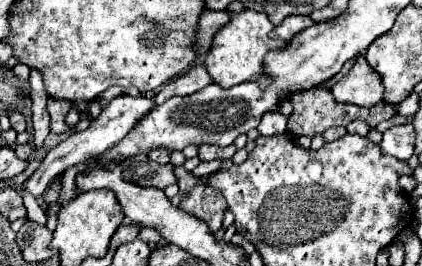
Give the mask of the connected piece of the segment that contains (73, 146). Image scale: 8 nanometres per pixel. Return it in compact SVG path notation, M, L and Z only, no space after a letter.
M123 94L123 96L117 96L109 102L107 108L103 108L103 112L99 114L99 118L91 120L91 126L83 132L75 132L73 136L69 136L67 140L63 140L59 146L55 146L47 156L45 160L41 162L41 166L35 170L35 174L27 180L25 188L27 192L31 192L33 196L41 196L49 184L61 176L63 170L69 170L71 166L77 166L77 164L83 164L83 160L89 160L89 158L95 158L99 154L103 154L105 150L109 150L113 144L117 144L129 130L131 126L135 126L139 122L139 118L143 114L147 114L151 108L155 106L155 102L147 96L129 96L129 94Z

